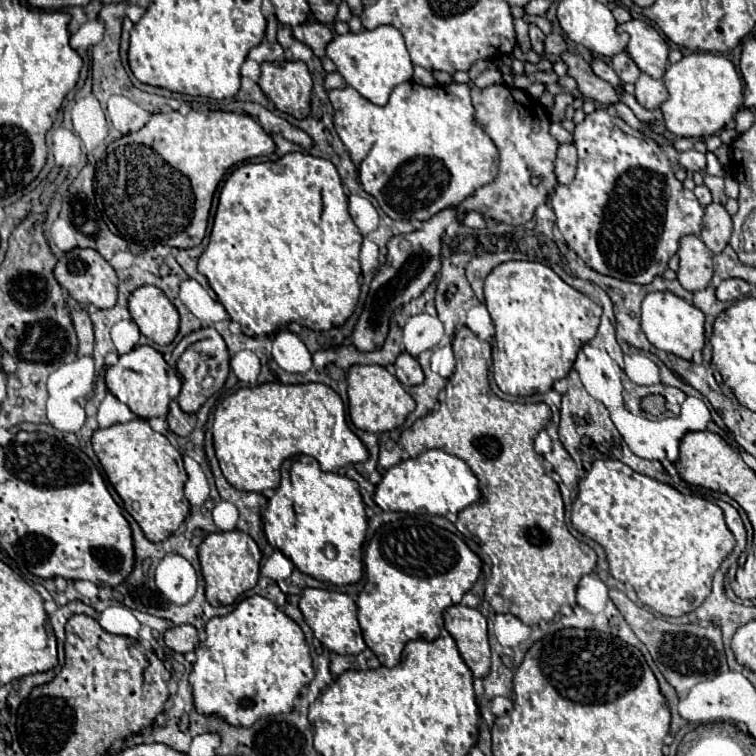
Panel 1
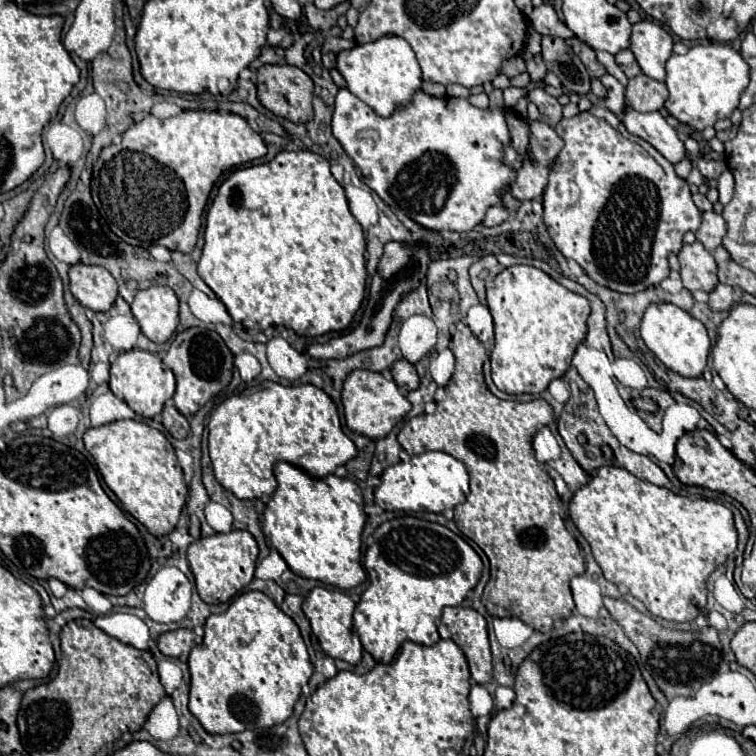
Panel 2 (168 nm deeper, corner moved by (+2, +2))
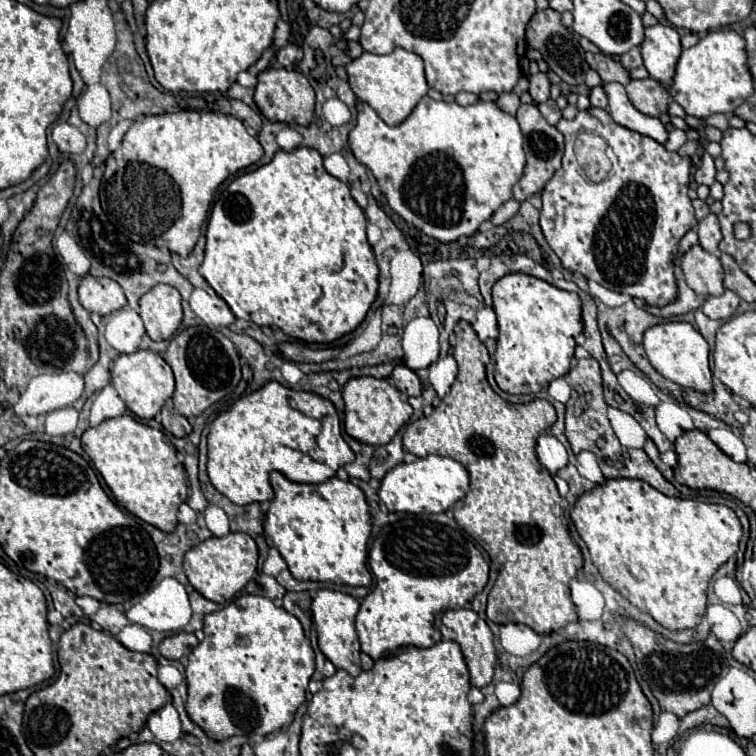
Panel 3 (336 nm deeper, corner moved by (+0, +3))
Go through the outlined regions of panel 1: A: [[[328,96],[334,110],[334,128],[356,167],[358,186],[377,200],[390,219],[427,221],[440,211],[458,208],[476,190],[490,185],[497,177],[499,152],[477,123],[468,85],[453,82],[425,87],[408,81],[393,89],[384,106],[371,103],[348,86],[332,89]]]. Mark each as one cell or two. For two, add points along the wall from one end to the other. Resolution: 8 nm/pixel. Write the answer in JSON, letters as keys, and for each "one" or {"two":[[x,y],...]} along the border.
{"A":"one"}

